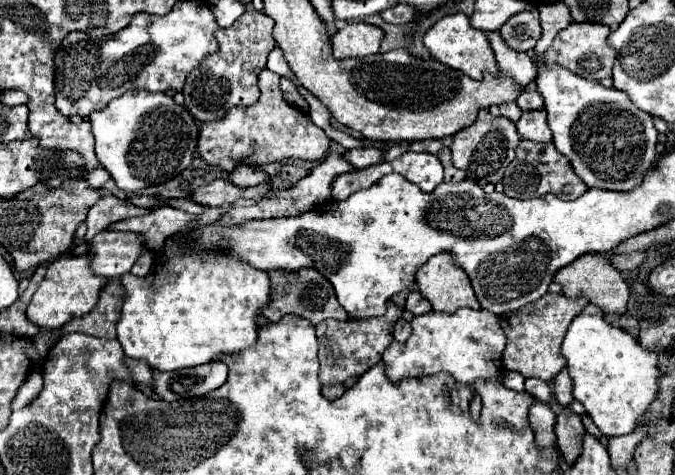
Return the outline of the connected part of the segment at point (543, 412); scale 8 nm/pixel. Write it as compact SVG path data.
M533 400L531 408L529 408L529 422L535 432L535 440L537 440L539 448L555 446L555 432L553 432L555 414L547 404Z

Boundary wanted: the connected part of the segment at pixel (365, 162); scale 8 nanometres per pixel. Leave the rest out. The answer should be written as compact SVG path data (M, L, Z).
M367 146L367 148L355 148L355 150L347 150L345 158L359 170L359 168L367 168L373 164L383 162L383 154L385 150L375 148L375 146Z

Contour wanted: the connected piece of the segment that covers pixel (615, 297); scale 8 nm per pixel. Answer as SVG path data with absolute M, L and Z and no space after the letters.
M585 254L577 258L573 264L567 264L567 268L561 268L555 274L555 282L563 288L563 294L567 298L579 298L585 296L591 304L599 306L603 312L617 312L625 314L627 298L629 298L629 284L621 278L619 270L611 266L611 262L601 254Z

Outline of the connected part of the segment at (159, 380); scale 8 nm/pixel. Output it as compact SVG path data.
M207 362L177 372L153 372L153 390L167 402L195 398L209 394L227 380L227 366L223 362Z

